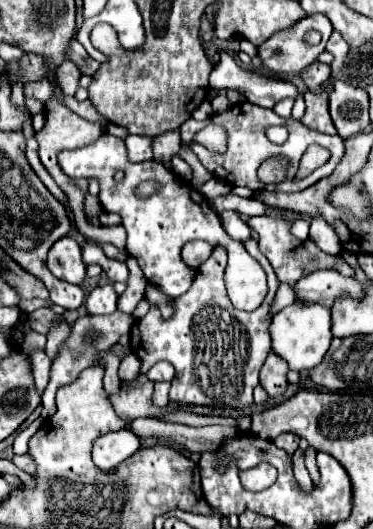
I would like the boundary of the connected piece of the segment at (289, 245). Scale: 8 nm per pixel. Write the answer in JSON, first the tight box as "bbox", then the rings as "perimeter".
{"bbox":[249,216,355,286],"perimeter":[[[257,216],[257,218],[249,218],[249,228],[253,228],[257,232],[257,240],[259,240],[259,250],[267,256],[267,260],[271,262],[279,282],[285,282],[289,286],[295,286],[299,282],[299,278],[321,269],[335,269],[344,276],[354,277],[355,270],[341,258],[341,256],[329,256],[323,250],[319,250],[315,246],[315,242],[307,240],[299,240],[291,234],[291,224],[283,218],[273,218],[273,216]]]}

